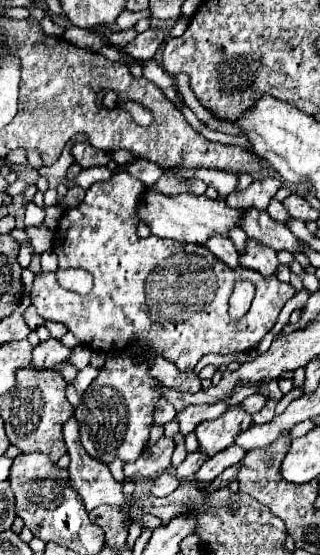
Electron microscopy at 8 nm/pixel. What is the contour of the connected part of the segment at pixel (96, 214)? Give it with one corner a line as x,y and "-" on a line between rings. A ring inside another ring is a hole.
117,172
107,182
93,184
79,206
63,212
53,242
59,268
83,268
93,274
95,286
89,294
81,296
59,286
55,272
35,276
29,296
39,316
45,320
63,322
69,332
81,340
81,344
95,352
121,352
127,348
127,344
135,342
141,348
151,348
157,356
167,358
181,372
193,372
195,364
205,354
235,354
257,348
263,336
275,326
283,304
297,294
295,286
291,282
281,282
277,276
263,278
253,270
231,270
215,256
213,262
209,262
209,266
213,266
213,278
217,278
217,294
213,294
213,302
209,302
205,310
189,314
185,322
165,322
165,318
153,318
149,298
145,298
145,278
149,278
149,274
141,270
141,266
145,266
145,250
149,250
149,254
153,254
153,250
157,250
157,254
165,254
165,258
157,258
157,262
153,262
153,270
157,270
161,262
177,262
177,258
201,258
201,262
205,262
205,246
189,246
187,242
173,240
157,242
157,236
139,238
139,222
133,210
137,210
137,198
141,194
141,180
129,176
127,172
-
237,280
253,282
255,298
249,312
241,320
231,320
227,302

